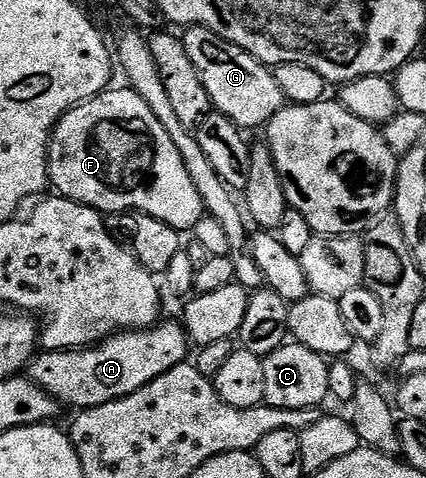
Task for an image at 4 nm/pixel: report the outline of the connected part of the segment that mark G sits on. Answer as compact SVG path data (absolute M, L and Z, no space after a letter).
M203 25L189 26L181 34L181 39L184 43L184 51L188 51L188 59L192 59L192 67L196 67L202 80L202 86L208 91L211 106L227 117L229 121L234 122L239 129L249 131L249 129L259 128L258 130L261 130L269 125L270 121L284 107L284 98L273 72L254 58L251 53L245 53L240 47L236 47L236 43L228 43L228 39L216 35L216 31L205 29Z

